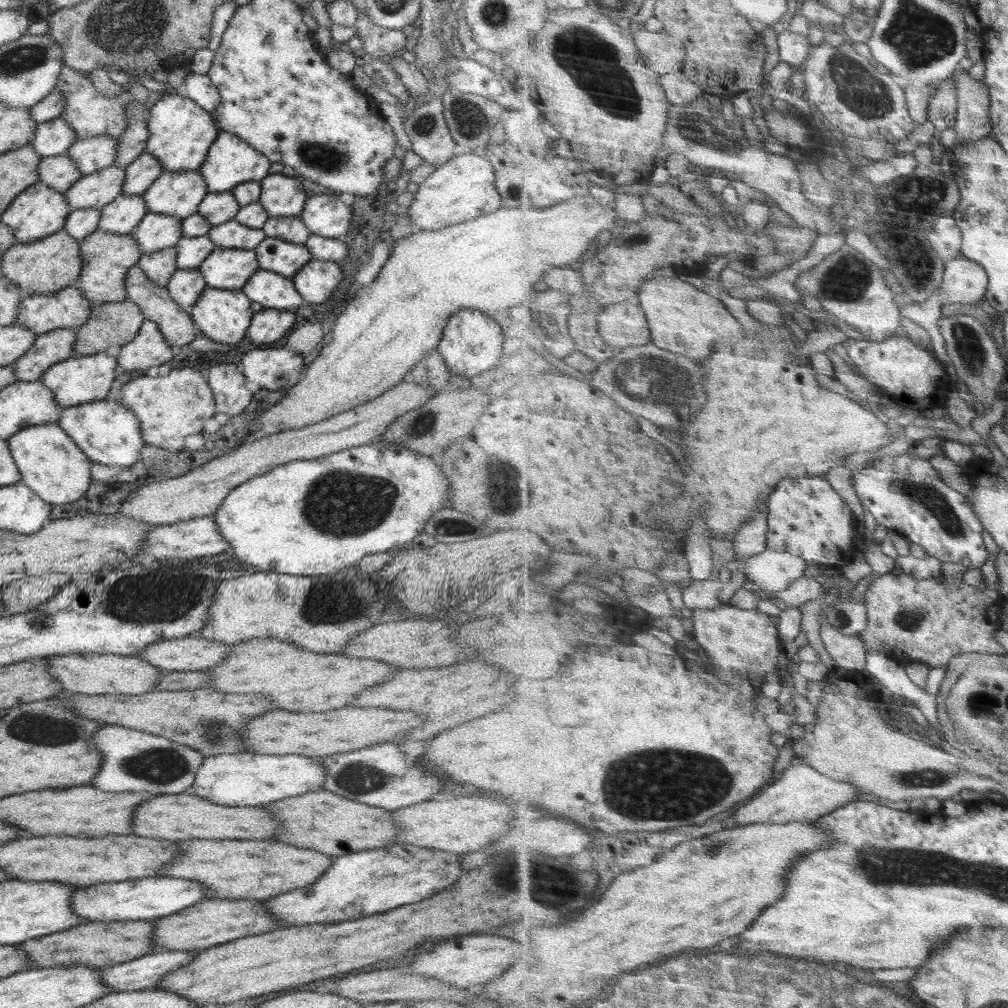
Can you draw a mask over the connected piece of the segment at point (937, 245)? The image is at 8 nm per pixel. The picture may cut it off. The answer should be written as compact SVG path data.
M953 214L938 218L938 223L934 223L934 231L930 231L930 242L944 260L962 256L963 232Z

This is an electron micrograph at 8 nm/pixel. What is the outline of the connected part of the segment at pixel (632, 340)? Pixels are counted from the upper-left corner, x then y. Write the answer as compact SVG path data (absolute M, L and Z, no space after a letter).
M637 299L608 306L599 318L604 339L615 347L625 350L653 342L646 309Z

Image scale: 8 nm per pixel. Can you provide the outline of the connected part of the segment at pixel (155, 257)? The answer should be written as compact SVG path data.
M166 248L165 250L141 254L137 265L142 268L146 276L152 282L166 286L174 271L178 268L176 266L176 248Z

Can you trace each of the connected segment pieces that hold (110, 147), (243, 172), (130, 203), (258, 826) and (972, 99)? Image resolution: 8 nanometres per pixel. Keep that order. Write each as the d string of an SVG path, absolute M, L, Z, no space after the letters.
M94 136L72 143L67 154L70 160L74 160L78 172L82 172L82 176L88 176L99 169L113 166L118 155L116 145L118 140L110 136Z
M219 131L216 140L211 144L210 150L199 168L206 190L208 192L231 191L237 184L246 182L260 182L270 167L270 160L258 150L252 148L246 141L230 134L230 132Z
M120 194L110 204L101 208L98 228L110 234L132 235L147 212L142 195Z
M187 791L180 794L161 794L138 804L132 818L132 834L168 841L208 839L258 840L278 834L282 824L274 815L260 807L229 807L214 804Z
M959 68L951 84L958 90L958 98L960 98L959 116L955 128L958 138L955 145L968 143L970 139L980 141L980 139L992 136L991 133L994 130L993 103L992 97L990 97L990 85L986 83L986 78L976 80L970 76L968 70Z

